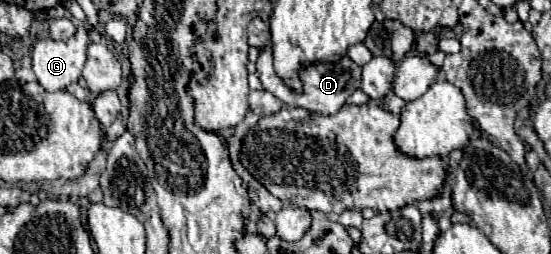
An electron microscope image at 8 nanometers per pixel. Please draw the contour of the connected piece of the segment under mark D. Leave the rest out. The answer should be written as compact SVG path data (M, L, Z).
M268 47L260 51L256 67L258 67L258 77L260 77L262 85L264 85L264 89L268 89L270 93L274 93L280 101L284 101L284 103L288 103L292 107L302 107L302 109L316 111L316 113L322 113L322 115L334 115L346 103L346 99L360 87L360 77L362 77L362 67L358 67L352 59L344 57L340 61L336 61L336 63L310 65L308 69L304 69L304 73L302 73L304 91L302 93L294 93L274 73L274 69L272 69L272 51Z

